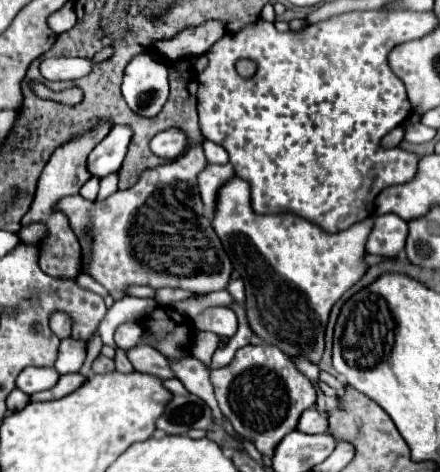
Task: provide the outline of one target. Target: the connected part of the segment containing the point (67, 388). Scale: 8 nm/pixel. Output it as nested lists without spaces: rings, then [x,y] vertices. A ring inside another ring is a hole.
[[[68,373],[68,375],[60,375],[58,383],[48,389],[48,391],[40,391],[40,393],[34,393],[30,395],[30,401],[52,401],[52,399],[60,399],[72,391],[76,391],[82,383],[84,383],[86,377],[82,377],[80,373]]]

